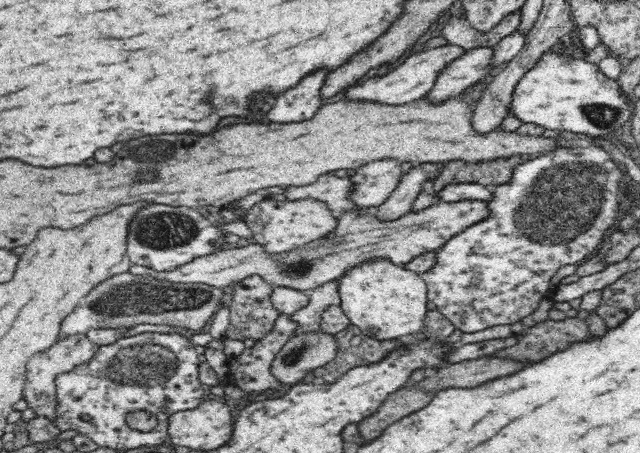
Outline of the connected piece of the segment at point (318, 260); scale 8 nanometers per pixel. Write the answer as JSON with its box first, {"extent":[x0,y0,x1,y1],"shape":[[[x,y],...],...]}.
{"extent":[128,200,490,292],"shape":[[[480,200],[435,201],[431,207],[426,207],[418,213],[406,213],[396,221],[379,221],[375,217],[375,211],[376,209],[370,208],[344,211],[338,217],[336,229],[331,234],[281,254],[266,253],[263,247],[256,243],[220,250],[215,254],[193,259],[172,271],[156,271],[151,267],[136,264],[132,264],[128,271],[142,277],[152,276],[156,280],[206,283],[216,287],[235,284],[250,276],[260,276],[274,287],[289,287],[309,292],[324,283],[339,280],[351,267],[372,258],[388,258],[400,266],[426,252],[436,253],[451,237],[490,215],[488,206]]]}

